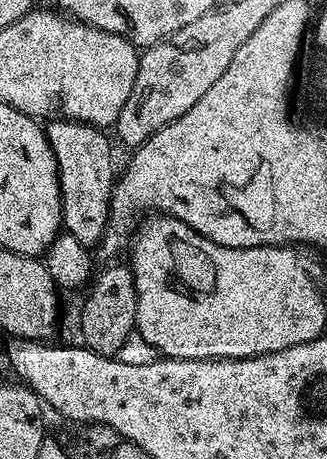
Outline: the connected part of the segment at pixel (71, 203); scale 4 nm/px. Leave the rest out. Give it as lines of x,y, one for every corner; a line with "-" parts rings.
57,117
46,126
50,148
56,157
60,173
63,229
78,244
89,248
99,247
112,213
112,187
118,177
112,171
112,146
103,129
89,126
86,122
70,122

